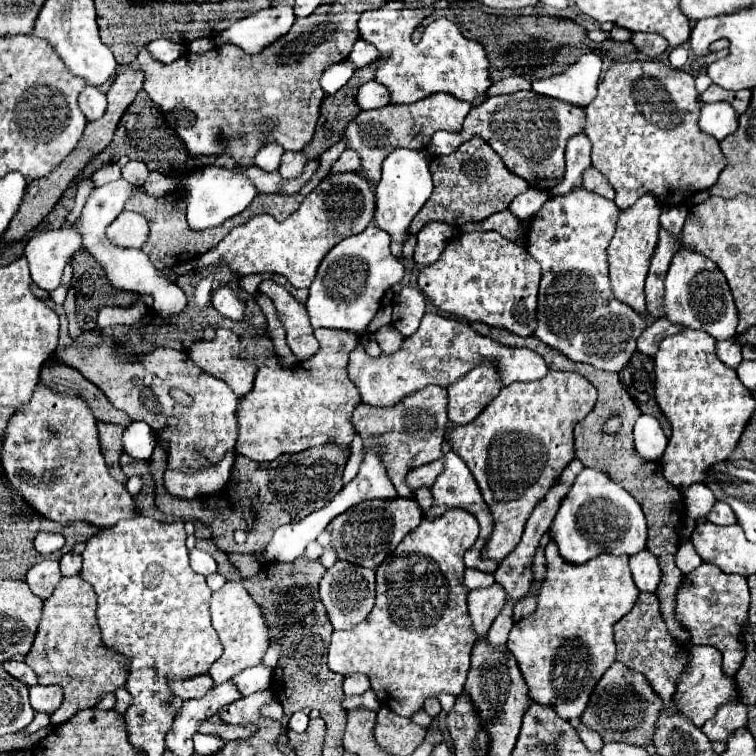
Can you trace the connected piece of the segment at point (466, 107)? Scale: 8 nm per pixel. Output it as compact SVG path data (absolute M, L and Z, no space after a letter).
M435 93L431 97L425 97L417 103L405 105L405 109L375 109L375 111L361 111L353 123L347 125L343 139L347 147L355 149L361 157L361 175L367 177L371 183L379 183L379 173L381 173L381 163L391 153L391 149L405 147L405 149L415 149L421 151L429 145L431 135L439 129L445 131L461 131L463 121L467 113L471 111L471 105L467 101L459 101L447 93Z

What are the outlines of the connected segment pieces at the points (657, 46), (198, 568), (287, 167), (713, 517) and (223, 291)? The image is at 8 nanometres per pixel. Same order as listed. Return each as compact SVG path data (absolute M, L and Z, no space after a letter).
M633 33L631 43L633 43L641 53L645 53L645 55L651 57L651 59L659 57L659 55L665 53L667 47L669 47L667 39L665 39L665 37L659 37L657 33Z
M193 549L191 553L189 553L189 559L191 559L191 567L193 567L193 571L195 573L199 573L199 575L211 575L211 573L215 573L217 571L217 563L215 563L215 559L209 555L209 553L205 553L205 551L199 551L199 549Z
M287 151L281 159L281 167L279 173L283 177L299 177L299 173L303 173L303 167L307 165L309 157L303 153L295 153L295 151Z
M719 501L713 509L711 509L711 513L707 515L707 519L711 521L711 523L715 523L715 525L735 525L737 521L735 521L735 513L731 513L731 507L727 505L727 503L723 503L723 501Z
M225 285L225 287L219 287L217 291L215 291L215 295L213 295L213 307L221 313L221 315L225 315L225 317L229 317L229 319L241 319L243 317L243 311L245 311L245 305L235 297L235 293Z

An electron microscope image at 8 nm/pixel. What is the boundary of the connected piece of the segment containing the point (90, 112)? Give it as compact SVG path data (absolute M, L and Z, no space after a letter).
M87 85L85 91L79 95L79 107L85 113L87 121L97 121L97 117L103 117L107 109L107 99L101 91L97 91L97 87Z

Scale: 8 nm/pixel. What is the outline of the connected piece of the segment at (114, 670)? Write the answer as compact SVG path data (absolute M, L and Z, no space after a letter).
M79 575L63 577L53 595L43 602L37 635L25 663L35 671L41 685L61 685L65 691L61 709L51 715L53 725L69 721L77 711L93 709L105 695L115 693L127 681L129 661L119 651L103 645L95 609L97 595Z

